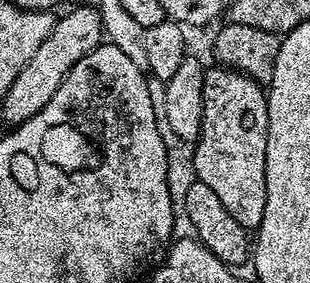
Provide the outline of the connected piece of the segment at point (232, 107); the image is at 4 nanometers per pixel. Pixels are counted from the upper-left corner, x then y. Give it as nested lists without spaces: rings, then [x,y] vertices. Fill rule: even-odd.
[[[218,68],[219,70],[208,69],[203,75],[203,125],[199,127],[199,140],[194,143],[195,150],[195,176],[198,181],[205,184],[225,204],[225,209],[229,211],[229,216],[237,220],[248,232],[258,231],[261,220],[265,216],[265,144],[267,143],[267,133],[269,132],[269,108],[267,107],[267,92],[260,83],[248,74],[243,74],[240,70],[230,68]]]

